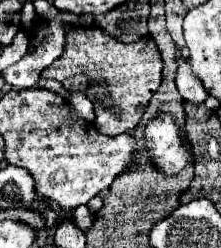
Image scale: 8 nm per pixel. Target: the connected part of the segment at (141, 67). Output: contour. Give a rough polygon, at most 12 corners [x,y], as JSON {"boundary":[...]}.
{"boundary":[[70,30],[42,78],[88,76],[96,128],[138,126],[162,80],[150,36]]}

